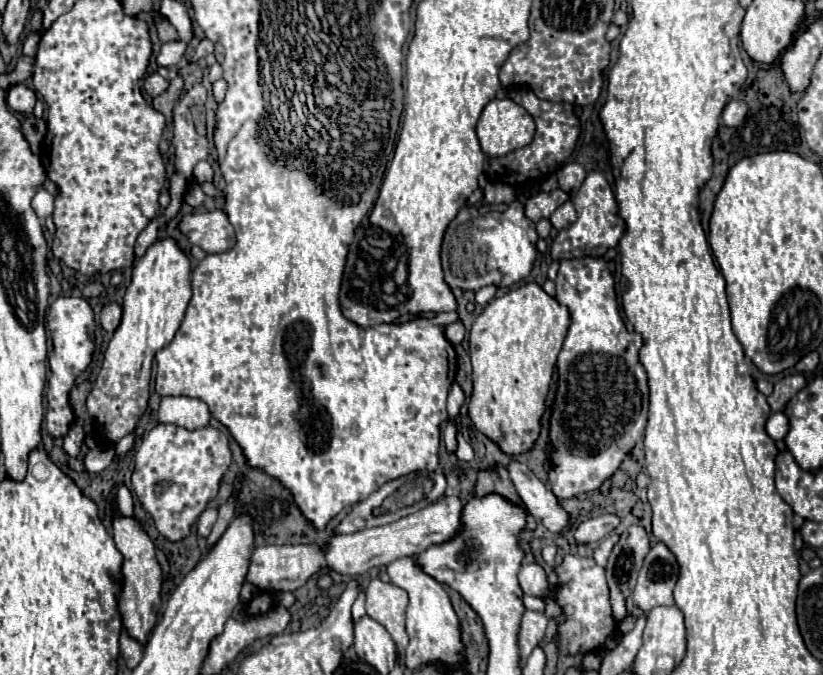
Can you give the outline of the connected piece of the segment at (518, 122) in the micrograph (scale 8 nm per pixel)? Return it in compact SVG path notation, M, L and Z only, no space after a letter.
M494 98L482 110L476 124L476 134L484 154L504 156L532 142L534 120L514 100Z

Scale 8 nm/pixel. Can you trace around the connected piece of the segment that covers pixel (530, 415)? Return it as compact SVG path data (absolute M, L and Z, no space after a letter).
M526 282L508 294L488 302L484 312L474 320L470 330L470 359L472 365L472 398L468 414L482 434L492 438L506 454L518 456L534 444L540 434L540 416L544 414L544 398L548 394L556 356L562 348L570 326L570 312L548 296L540 284Z

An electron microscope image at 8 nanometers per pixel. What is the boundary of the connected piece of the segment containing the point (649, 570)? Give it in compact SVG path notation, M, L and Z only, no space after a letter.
M658 542L646 556L644 566L638 574L638 584L634 588L632 600L634 604L648 612L656 606L672 606L672 590L678 580L678 562L674 554Z

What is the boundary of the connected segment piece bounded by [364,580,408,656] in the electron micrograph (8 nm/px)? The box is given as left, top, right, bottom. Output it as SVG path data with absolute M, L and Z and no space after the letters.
M372 580L364 594L366 594L366 614L388 630L388 634L396 642L398 654L402 656L408 646L408 634L404 630L404 612L408 606L406 592L402 592L402 588L394 584Z

